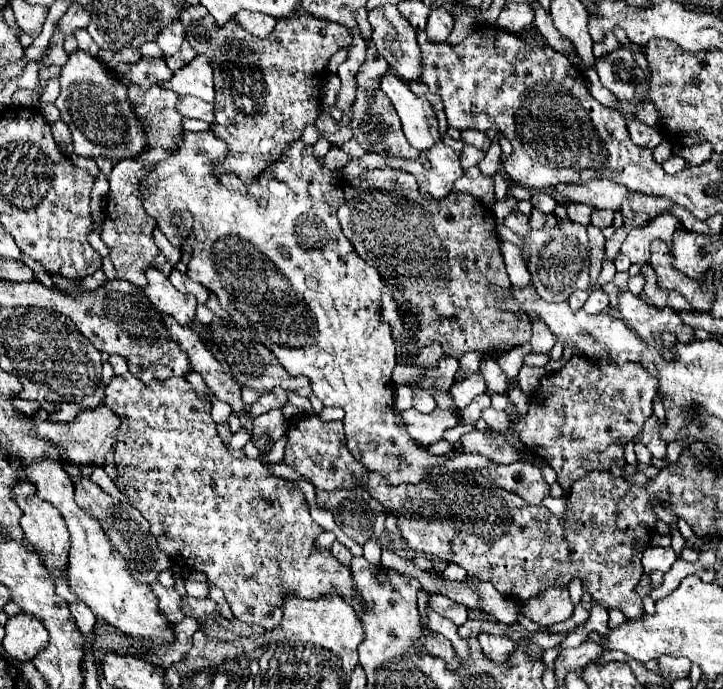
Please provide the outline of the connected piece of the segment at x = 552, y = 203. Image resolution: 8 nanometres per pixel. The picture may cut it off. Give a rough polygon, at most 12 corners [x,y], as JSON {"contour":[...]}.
{"contour":[[546,193],[532,195],[530,203],[542,213],[552,213],[556,199]]}

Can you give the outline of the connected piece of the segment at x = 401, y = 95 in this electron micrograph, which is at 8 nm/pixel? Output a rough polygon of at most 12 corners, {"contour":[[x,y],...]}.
{"contour":[[392,73],[380,89],[392,101],[412,147],[424,151],[440,139],[426,99]]}

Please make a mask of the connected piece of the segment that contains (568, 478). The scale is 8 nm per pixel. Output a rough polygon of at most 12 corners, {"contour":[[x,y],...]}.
{"contour":[[580,353],[510,429],[568,491],[652,415],[640,363]]}

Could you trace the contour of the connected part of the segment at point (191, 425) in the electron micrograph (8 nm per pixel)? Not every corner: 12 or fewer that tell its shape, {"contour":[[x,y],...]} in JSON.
{"contour":[[184,377],[106,385],[116,487],[240,621],[370,609],[298,485]]}

